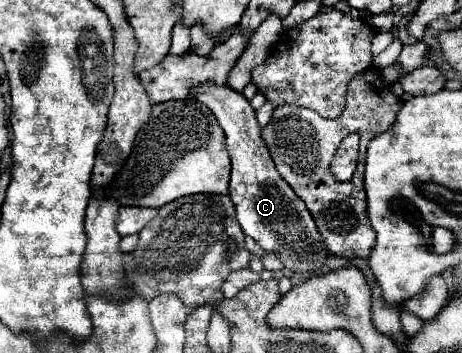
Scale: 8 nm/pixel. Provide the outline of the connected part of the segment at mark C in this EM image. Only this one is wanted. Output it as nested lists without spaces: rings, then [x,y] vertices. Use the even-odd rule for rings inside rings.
[[[203,83],[195,89],[195,97],[207,105],[217,117],[221,129],[227,137],[227,151],[231,155],[231,185],[229,195],[237,207],[237,221],[245,235],[253,237],[265,251],[277,253],[283,265],[291,271],[315,271],[325,259],[327,251],[317,233],[315,221],[309,215],[305,203],[293,193],[287,181],[281,181],[267,145],[261,137],[261,127],[255,119],[255,111],[249,101],[229,89],[227,85]]]

